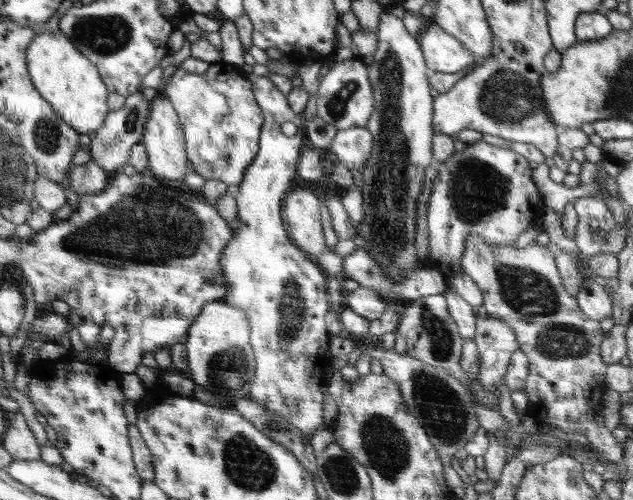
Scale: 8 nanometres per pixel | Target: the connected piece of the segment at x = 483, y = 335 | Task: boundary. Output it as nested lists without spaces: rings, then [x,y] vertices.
[[[491,316],[478,318],[474,341],[481,362],[476,380],[487,392],[503,390],[503,378],[512,354],[520,348],[513,329]]]

